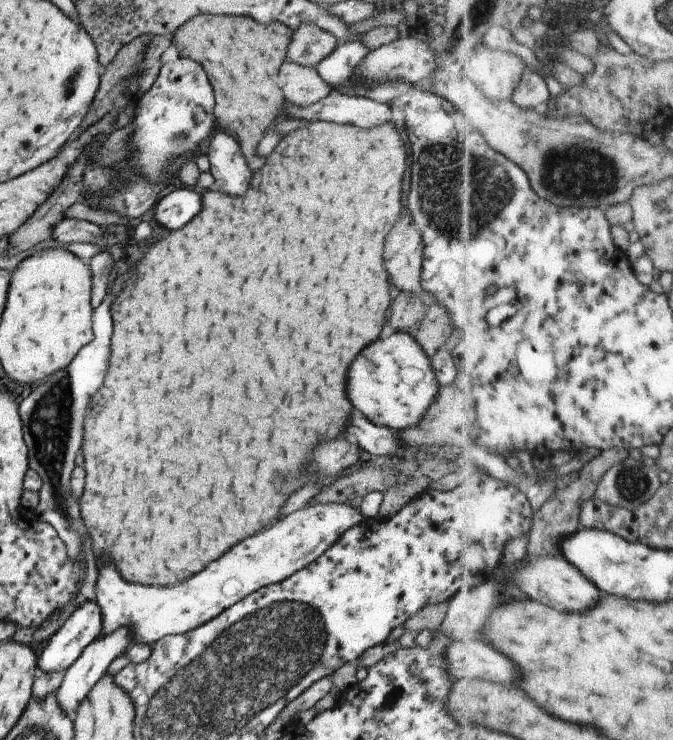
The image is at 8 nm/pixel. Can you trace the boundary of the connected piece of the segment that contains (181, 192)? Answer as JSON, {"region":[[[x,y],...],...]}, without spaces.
{"region":[[[180,188],[166,194],[154,206],[154,220],[168,230],[178,230],[188,224],[202,208],[202,198],[192,188]]]}

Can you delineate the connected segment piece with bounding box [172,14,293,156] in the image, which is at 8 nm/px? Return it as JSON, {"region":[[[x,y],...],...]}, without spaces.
{"region":[[[205,14],[189,18],[172,36],[180,56],[189,57],[204,67],[215,96],[213,114],[222,129],[238,136],[246,156],[256,154],[258,140],[275,125],[276,118],[284,118],[282,112],[285,112],[287,102],[279,85],[279,68],[288,60],[287,46],[292,33],[290,28],[278,21],[263,25],[246,15]]]}

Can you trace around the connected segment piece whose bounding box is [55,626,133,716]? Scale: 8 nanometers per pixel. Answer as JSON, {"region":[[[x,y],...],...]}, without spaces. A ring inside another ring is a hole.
{"region":[[[118,627],[110,634],[102,634],[93,640],[81,653],[80,656],[67,668],[63,683],[55,692],[61,707],[70,715],[74,716],[78,704],[90,692],[90,689],[104,676],[110,663],[118,656],[123,655],[133,642],[133,632],[130,627]]]}

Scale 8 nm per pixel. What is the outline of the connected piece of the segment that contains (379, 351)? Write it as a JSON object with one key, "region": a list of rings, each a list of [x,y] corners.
{"region":[[[396,331],[388,338],[380,338],[372,344],[368,344],[354,360],[354,364],[348,370],[348,398],[354,404],[356,410],[360,410],[370,422],[401,431],[418,424],[438,394],[439,382],[434,374],[430,359],[424,349],[417,343],[415,337],[403,331]]]}

